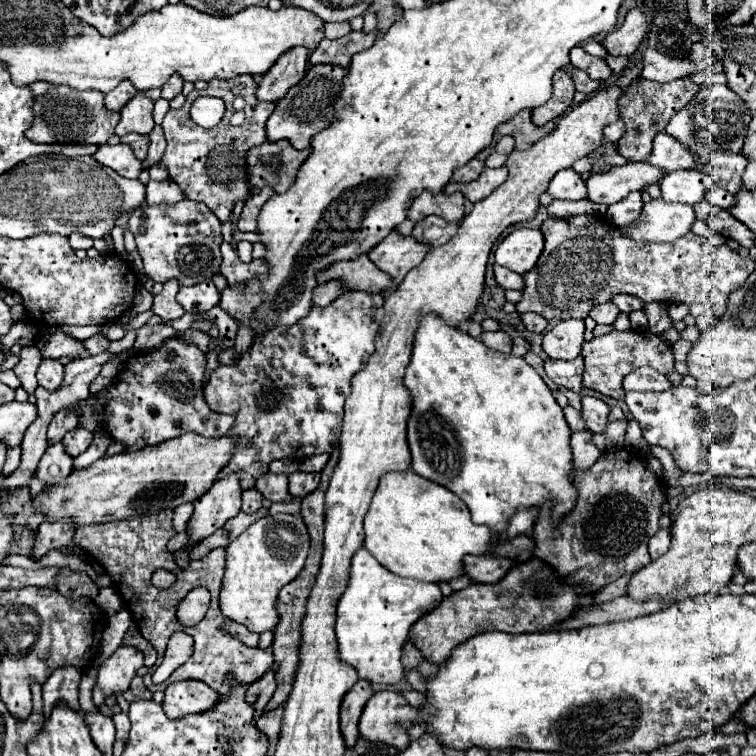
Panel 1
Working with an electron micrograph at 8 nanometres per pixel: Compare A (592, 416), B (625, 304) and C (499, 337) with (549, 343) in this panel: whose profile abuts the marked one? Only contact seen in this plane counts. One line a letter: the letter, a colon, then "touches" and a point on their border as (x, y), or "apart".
A: apart
B: apart
C: apart

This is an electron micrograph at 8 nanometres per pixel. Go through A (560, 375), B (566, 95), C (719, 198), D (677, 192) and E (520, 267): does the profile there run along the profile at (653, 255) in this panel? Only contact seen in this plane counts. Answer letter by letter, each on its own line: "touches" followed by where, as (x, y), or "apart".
A: apart
B: apart
C: apart
D: apart
E: touches (540, 253)

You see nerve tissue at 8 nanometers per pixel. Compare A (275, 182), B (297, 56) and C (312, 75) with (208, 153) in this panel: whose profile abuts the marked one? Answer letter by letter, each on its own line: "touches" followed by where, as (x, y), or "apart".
A: touches (245, 160)
B: touches (259, 99)
C: touches (267, 120)

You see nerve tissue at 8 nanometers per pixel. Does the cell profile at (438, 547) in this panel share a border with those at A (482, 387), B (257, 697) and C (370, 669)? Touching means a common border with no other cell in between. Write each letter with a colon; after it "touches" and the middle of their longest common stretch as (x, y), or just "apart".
A: touches (459, 497)
B: apart
C: touches (393, 572)

